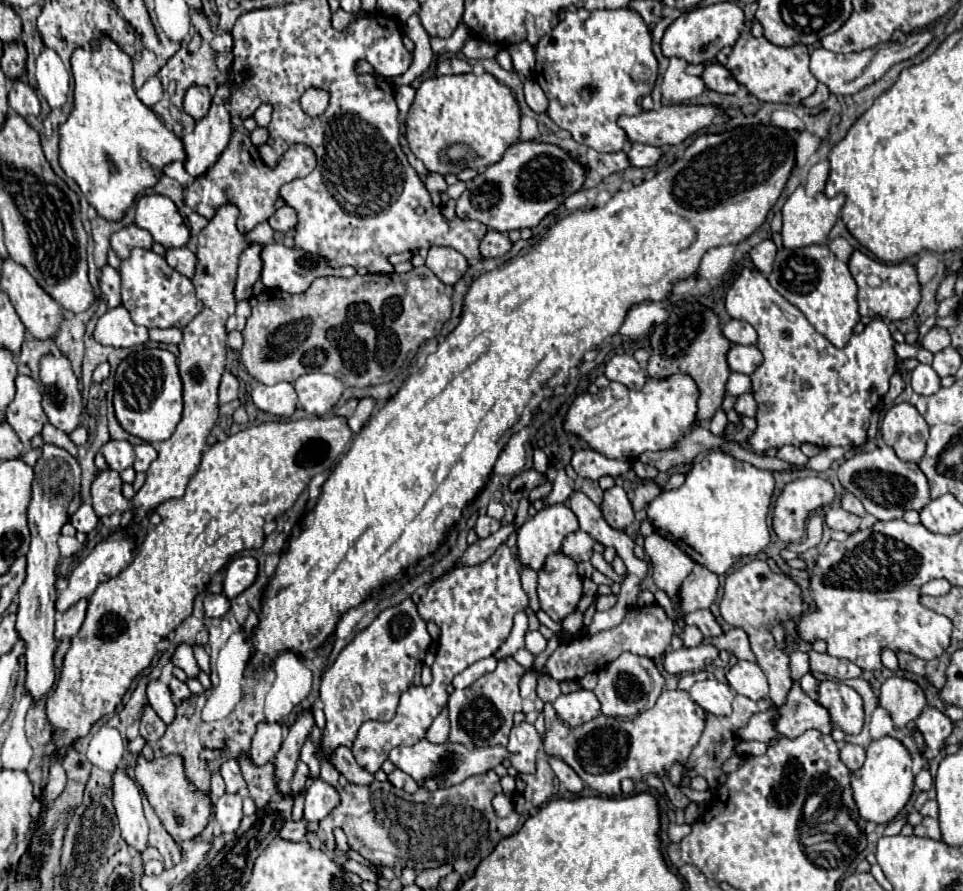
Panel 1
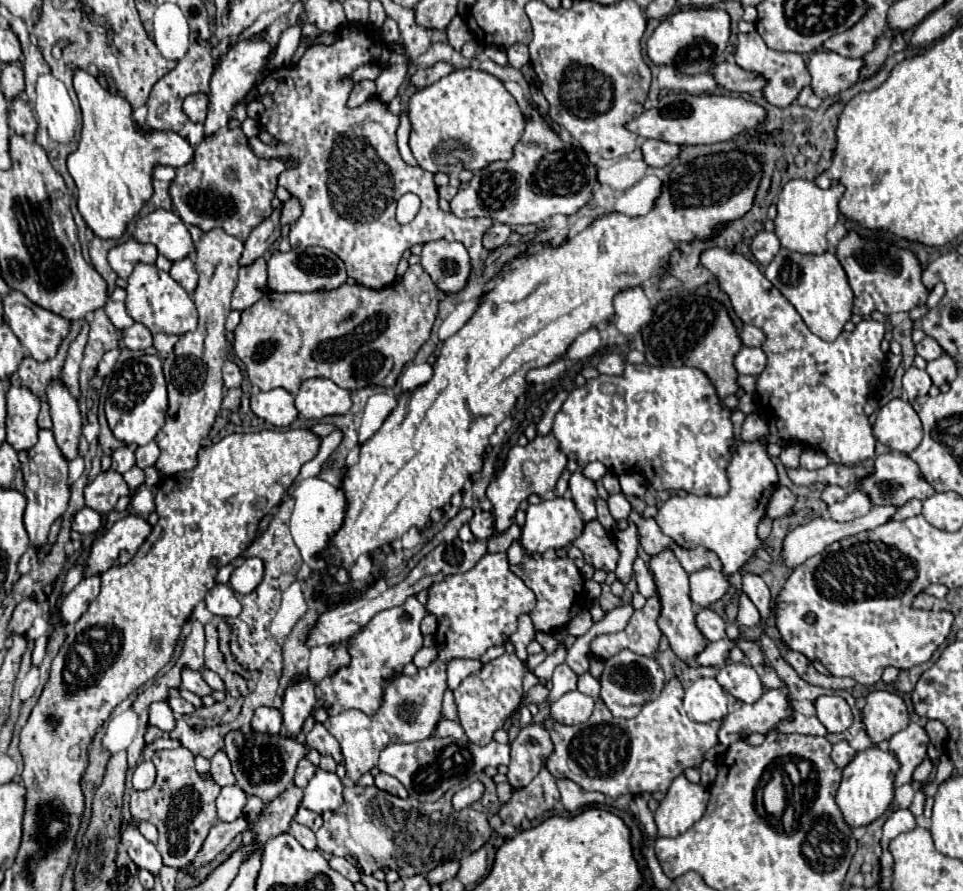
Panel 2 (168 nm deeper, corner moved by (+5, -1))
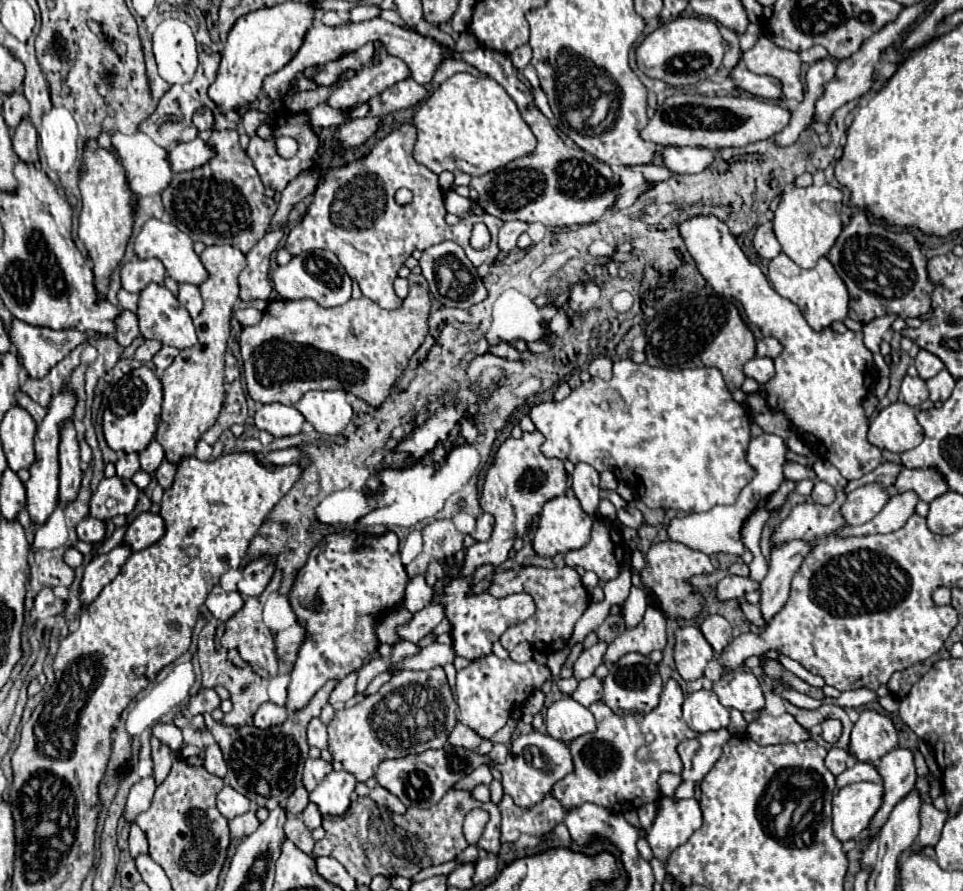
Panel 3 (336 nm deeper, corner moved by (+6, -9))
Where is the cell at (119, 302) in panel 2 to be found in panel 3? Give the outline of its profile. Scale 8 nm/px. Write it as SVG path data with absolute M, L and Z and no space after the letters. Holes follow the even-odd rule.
M122 308L122 312L118 314L118 320L114 320L114 324L116 324L114 338L116 338L116 342L120 346L128 346L140 334L136 314L130 312L130 310L126 310L126 308Z

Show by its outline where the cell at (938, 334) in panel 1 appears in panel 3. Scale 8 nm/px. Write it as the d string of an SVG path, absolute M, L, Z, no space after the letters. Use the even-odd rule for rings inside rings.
M926 350L918 352L918 356L914 358L914 366L916 366L918 376L922 380L928 380L928 378L936 376L944 368L942 360L938 360L938 356L934 356L932 352L926 352Z

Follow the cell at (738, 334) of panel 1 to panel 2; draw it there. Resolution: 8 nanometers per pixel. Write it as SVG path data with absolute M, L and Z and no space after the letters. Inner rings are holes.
M745 324L743 330L741 330L741 340L745 346L761 346L765 342L765 332L761 328L755 328L755 326L749 326Z

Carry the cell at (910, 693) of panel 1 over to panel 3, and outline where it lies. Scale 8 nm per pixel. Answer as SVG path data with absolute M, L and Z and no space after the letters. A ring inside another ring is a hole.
M862 710L860 720L852 728L850 752L860 762L874 762L896 746L898 732L894 722L876 710Z

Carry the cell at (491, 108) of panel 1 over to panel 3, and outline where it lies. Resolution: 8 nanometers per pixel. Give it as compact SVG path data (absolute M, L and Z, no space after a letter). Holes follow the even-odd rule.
M454 74L448 78L432 96L418 104L414 126L418 130L414 160L430 168L434 174L450 170L482 176L536 148L536 138L522 120L514 100L488 76Z

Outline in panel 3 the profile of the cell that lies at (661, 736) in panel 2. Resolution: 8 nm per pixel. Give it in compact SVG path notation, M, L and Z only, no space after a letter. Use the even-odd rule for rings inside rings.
M670 678L662 690L658 708L642 716L630 714L620 718L612 714L604 702L593 703L589 710L596 720L596 732L564 742L570 748L574 772L554 784L552 794L562 802L564 808L594 802L612 812L638 810L646 802L656 802L660 798L660 774L682 772L678 744L698 736L698 732L690 730L682 720L682 702L682 688L674 678Z

